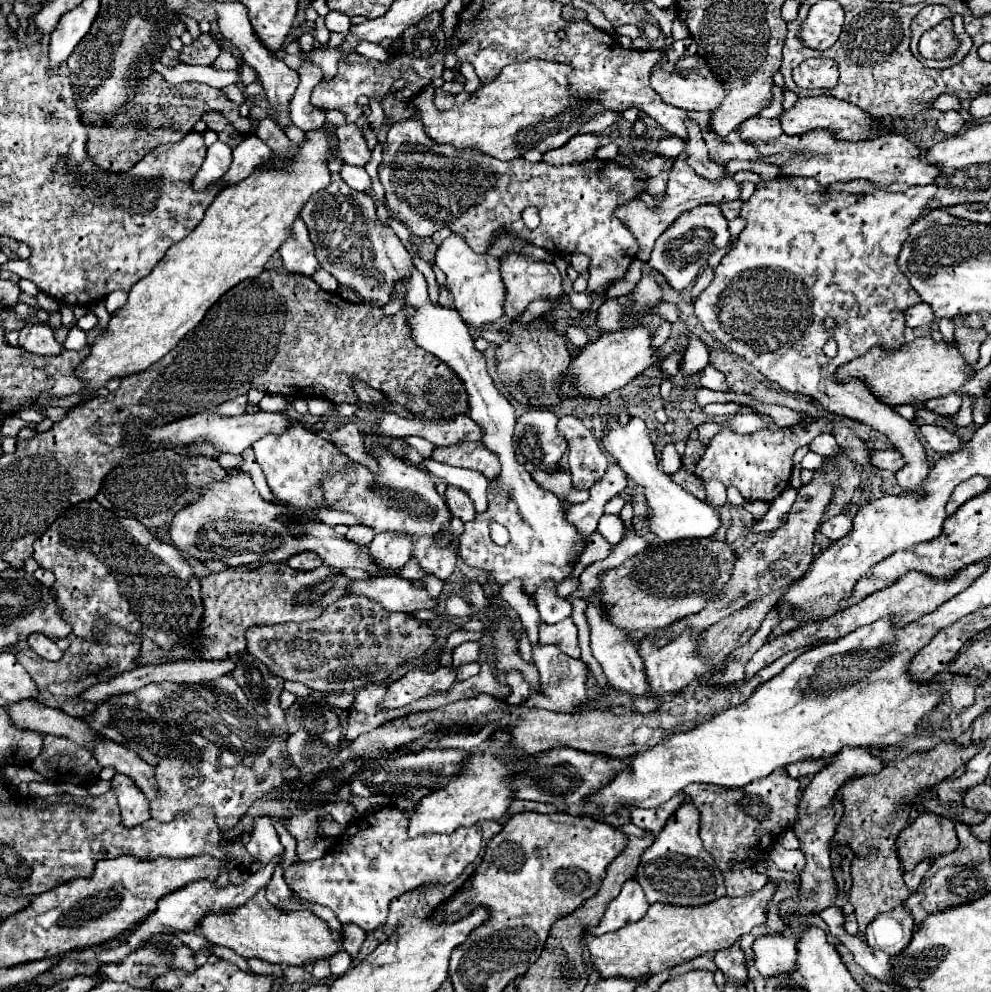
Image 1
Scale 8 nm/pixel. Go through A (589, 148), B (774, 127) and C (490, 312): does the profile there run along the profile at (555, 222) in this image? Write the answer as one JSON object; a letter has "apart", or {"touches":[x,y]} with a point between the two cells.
{"A":{"touches":[564,164]},"B":"apart","C":{"touches":[467,243]}}

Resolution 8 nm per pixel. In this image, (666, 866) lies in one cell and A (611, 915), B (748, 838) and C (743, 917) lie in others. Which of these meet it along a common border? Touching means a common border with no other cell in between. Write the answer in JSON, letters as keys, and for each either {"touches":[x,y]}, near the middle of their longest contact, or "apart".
{"A":{"touches":[642,889]},"B":{"touches":[705,847]},"C":{"touches":[688,906]}}

